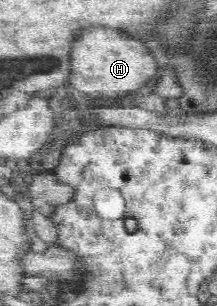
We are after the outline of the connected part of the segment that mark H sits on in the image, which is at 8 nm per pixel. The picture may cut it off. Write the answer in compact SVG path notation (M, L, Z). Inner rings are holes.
M96 27L78 39L78 47L74 47L74 63L70 63L70 67L74 69L69 77L69 88L85 100L90 100L94 95L98 98L126 95L134 89L148 87L148 81L156 75L156 61L144 49L144 45L136 39L130 39L130 35L122 31L110 31L108 27Z

